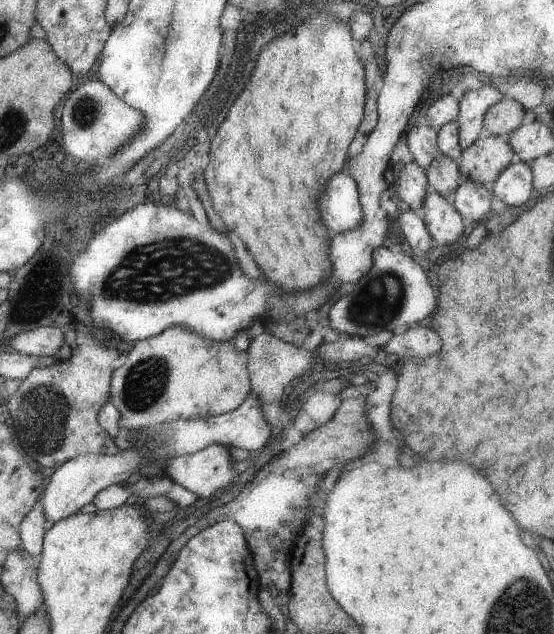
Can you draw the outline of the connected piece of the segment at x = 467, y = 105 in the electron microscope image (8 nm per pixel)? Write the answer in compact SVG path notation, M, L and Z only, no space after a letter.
M488 84L481 88L466 90L458 101L457 112L458 145L467 148L484 133L482 118L488 106L499 102L503 94Z

